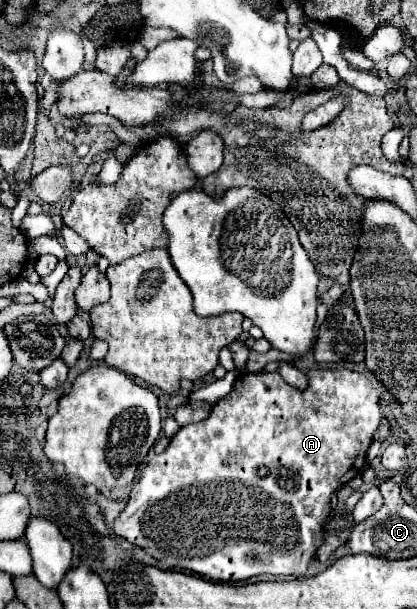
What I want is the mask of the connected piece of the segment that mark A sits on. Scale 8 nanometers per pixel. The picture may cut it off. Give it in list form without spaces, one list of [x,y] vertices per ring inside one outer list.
[[[310,370],[308,372],[310,384],[306,390],[292,388],[284,382],[284,378],[278,372],[242,372],[238,374],[232,392],[222,398],[210,412],[210,416],[202,422],[188,424],[176,432],[176,436],[170,440],[168,448],[162,454],[156,454],[142,470],[142,476],[138,484],[132,484],[130,502],[120,512],[120,516],[114,522],[114,532],[128,542],[144,548],[150,556],[154,556],[160,566],[174,568],[174,570],[190,570],[202,576],[208,576],[210,580],[224,582],[224,578],[240,578],[248,580],[258,574],[274,574],[274,576],[296,576],[302,578],[306,574],[306,568],[316,554],[320,542],[322,542],[322,530],[324,520],[330,514],[330,498],[336,490],[340,490],[348,480],[352,480],[356,474],[362,474],[366,464],[366,450],[372,444],[372,436],[380,424],[382,412],[378,406],[378,390],[370,384],[370,380],[352,370]]]

